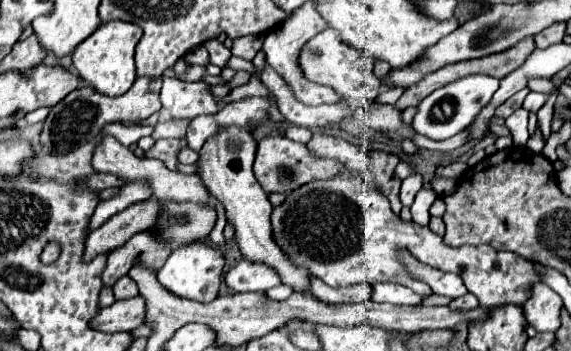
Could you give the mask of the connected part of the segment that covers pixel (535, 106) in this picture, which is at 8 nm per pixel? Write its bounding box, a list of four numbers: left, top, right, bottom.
[523,92,549,112]

